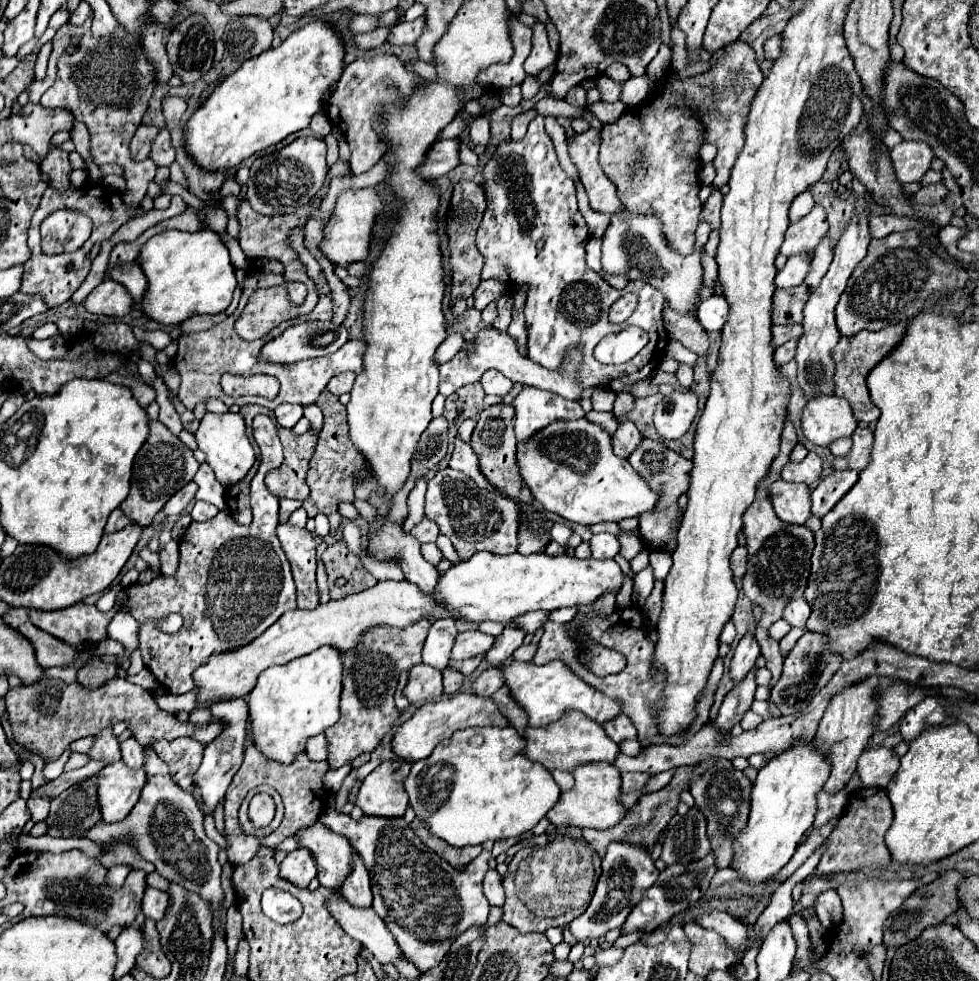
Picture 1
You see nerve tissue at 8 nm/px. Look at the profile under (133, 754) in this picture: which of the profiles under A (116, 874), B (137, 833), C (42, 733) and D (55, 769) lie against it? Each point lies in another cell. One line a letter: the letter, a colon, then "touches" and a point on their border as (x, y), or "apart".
A: apart
B: touches (145, 756)
C: touches (138, 741)
D: apart

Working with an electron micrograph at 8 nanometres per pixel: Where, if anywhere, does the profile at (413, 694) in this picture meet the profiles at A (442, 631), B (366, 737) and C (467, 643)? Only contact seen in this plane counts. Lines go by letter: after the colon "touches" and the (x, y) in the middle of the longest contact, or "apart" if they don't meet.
A: touches (432, 666)
B: touches (413, 666)
C: apart

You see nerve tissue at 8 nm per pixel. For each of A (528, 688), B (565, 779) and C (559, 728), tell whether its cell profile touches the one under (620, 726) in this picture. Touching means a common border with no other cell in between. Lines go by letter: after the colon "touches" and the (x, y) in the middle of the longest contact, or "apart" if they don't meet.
A: touches (612, 718)
B: apart
C: touches (608, 736)

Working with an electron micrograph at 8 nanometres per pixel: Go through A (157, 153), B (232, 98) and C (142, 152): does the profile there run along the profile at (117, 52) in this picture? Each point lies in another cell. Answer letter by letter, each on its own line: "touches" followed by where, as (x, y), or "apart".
A: touches (152, 160)
B: apart
C: touches (131, 151)

